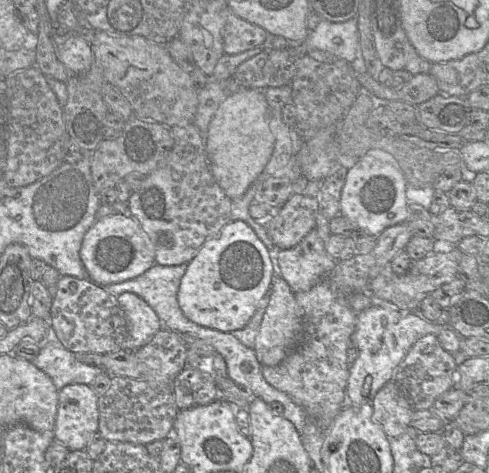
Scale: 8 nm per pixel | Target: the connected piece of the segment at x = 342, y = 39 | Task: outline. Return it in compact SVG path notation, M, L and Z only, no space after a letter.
M356 19L345 22L321 20L307 36L309 48L329 52L348 63L356 58L359 30Z

